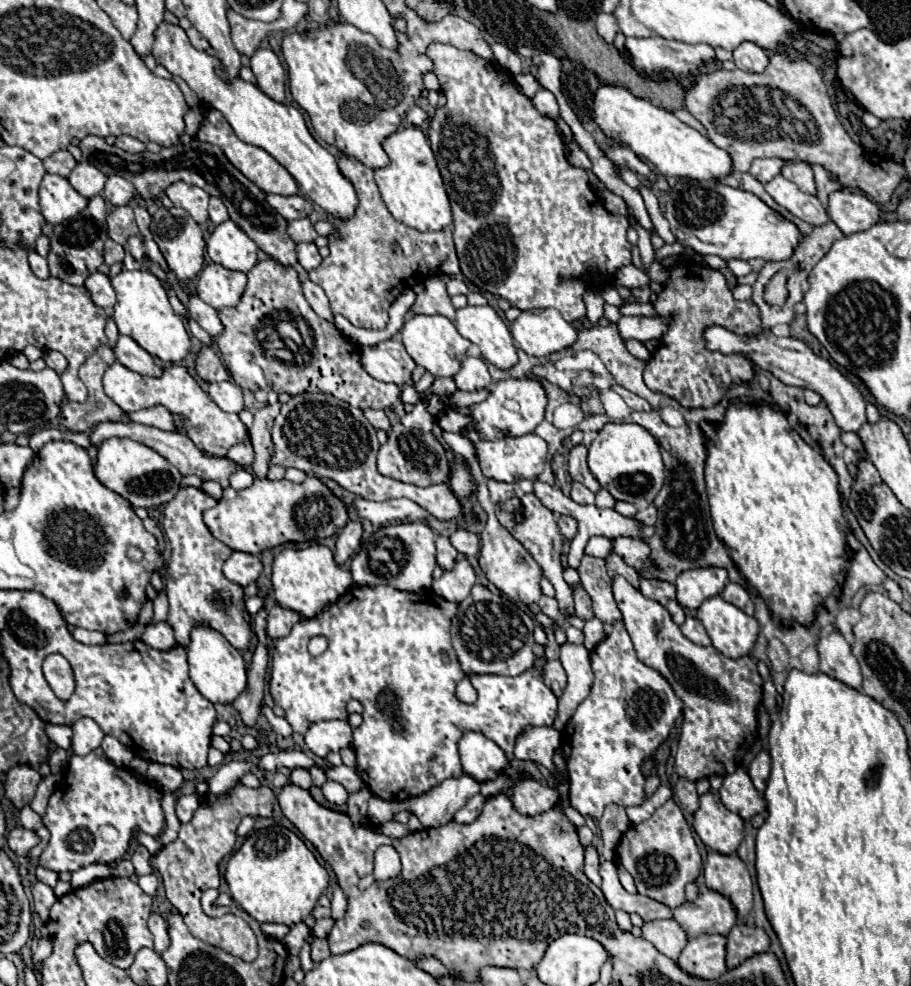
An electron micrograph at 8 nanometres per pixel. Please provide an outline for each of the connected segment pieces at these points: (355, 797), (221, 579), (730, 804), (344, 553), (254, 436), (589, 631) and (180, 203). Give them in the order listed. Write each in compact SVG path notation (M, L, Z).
M362 786L358 792L350 794L350 798L348 798L348 816L352 816L352 820L356 820L356 822L366 820L366 808L368 808L370 796L372 796L372 792L368 790L368 786Z
M188 486L180 488L164 508L162 526L172 548L166 568L166 594L170 600L168 624L174 628L174 636L180 646L190 644L190 632L196 626L208 626L220 632L234 648L248 650L252 640L252 620L246 610L244 586L230 582L224 576L222 564L228 560L230 548L216 540L202 520L204 510L214 508L216 504L218 502L202 488Z
M738 766L736 772L724 776L720 798L728 810L736 812L744 820L750 820L752 816L762 814L766 810L766 800L754 788L744 766Z
M360 520L348 522L344 526L344 530L338 532L338 538L336 538L336 554L334 554L334 558L336 558L338 564L344 564L352 554L358 552L360 542L362 542L362 532L364 532L364 528L362 528Z
M266 404L264 408L260 408L254 414L254 424L250 428L250 440L256 452L252 470L258 478L266 478L268 472L268 460L272 454L272 440L270 440L270 430L272 430L272 422L280 412L280 404Z
M598 618L586 620L586 622L584 622L584 636L586 636L584 646L586 646L588 650L596 648L596 644L598 644L600 640L604 640L604 636L606 636L604 630L602 630L602 622L600 622Z
M176 182L166 188L166 196L172 200L174 206L184 208L198 224L204 224L208 220L210 196L202 188L190 186L186 182Z

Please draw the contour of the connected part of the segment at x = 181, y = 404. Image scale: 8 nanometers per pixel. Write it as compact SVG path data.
M116 362L104 374L104 390L126 412L136 412L154 404L164 404L166 408L170 408L174 414L182 418L188 438L200 450L206 450L214 456L226 456L226 452L232 446L248 440L248 428L238 418L238 414L220 410L212 402L208 392L200 386L200 382L188 372L186 366L172 364L168 368L162 368L162 376L142 376L138 372L128 370L120 362Z

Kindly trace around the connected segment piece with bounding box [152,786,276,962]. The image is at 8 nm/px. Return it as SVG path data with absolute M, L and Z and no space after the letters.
M236 786L230 792L230 800L220 800L216 806L208 806L208 808L200 806L194 818L180 826L178 838L168 846L164 846L160 854L152 856L154 870L158 870L160 876L164 878L166 898L182 914L190 932L196 938L204 940L206 944L216 944L224 948L228 954L238 956L246 962L252 962L258 956L258 944L252 928L234 914L224 914L220 918L208 916L200 906L200 898L208 888L220 886L220 862L234 848L236 828L240 820L244 816L252 816L252 818L272 816L274 802L276 802L276 796L268 786L260 786L260 788Z

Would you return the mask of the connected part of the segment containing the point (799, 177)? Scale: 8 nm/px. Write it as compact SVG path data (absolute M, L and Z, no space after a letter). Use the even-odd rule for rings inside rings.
M790 160L784 164L782 168L782 176L788 178L790 182L794 182L802 192L808 194L816 194L816 186L814 186L814 174L808 162L800 162L800 160Z

